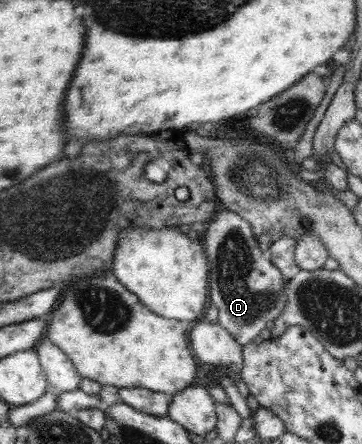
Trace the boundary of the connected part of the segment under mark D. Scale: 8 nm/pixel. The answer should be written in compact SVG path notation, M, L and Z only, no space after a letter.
M221 209L217 213L206 225L201 240L206 245L206 257L210 261L210 303L217 310L217 322L224 326L239 344L252 343L263 332L265 324L275 320L287 306L284 272L277 268L268 253L259 250L259 242L251 223L229 210Z

